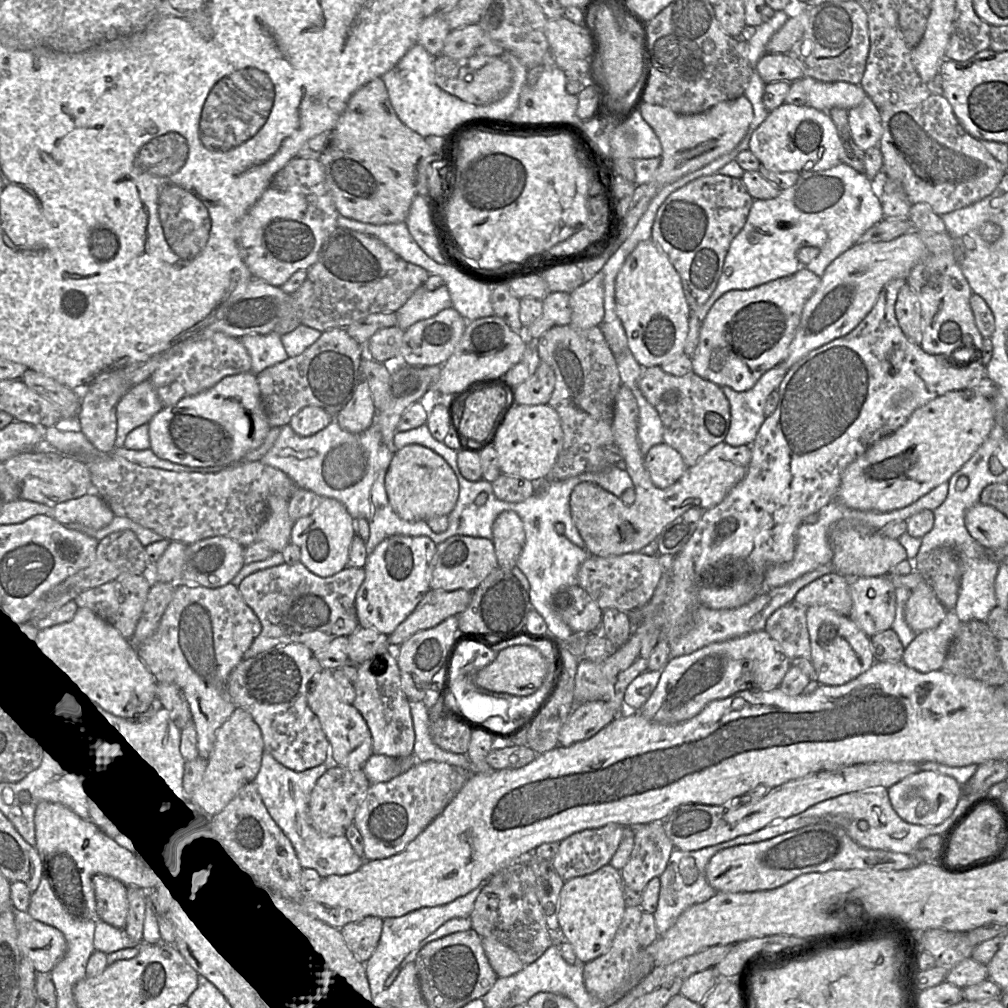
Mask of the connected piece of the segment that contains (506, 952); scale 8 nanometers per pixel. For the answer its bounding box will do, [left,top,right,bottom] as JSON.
[482,938,524,978]

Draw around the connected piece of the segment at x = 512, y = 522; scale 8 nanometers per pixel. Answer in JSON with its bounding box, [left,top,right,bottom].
[492,511,525,571]

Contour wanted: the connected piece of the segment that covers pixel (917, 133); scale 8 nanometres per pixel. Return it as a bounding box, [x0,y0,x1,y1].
[878,93,1007,215]

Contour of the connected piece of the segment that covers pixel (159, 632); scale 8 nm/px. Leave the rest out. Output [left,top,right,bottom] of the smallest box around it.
[131,583,260,760]

